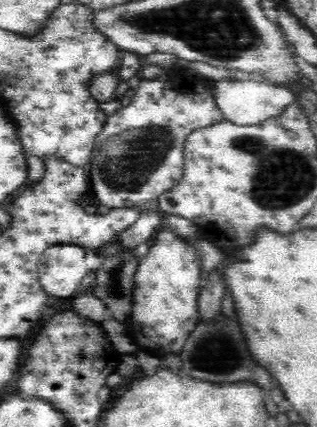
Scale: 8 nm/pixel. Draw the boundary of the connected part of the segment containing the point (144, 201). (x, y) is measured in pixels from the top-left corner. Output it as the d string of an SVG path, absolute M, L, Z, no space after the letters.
M172 62L172 66L164 66L159 78L142 80L135 90L136 96L131 98L127 106L122 106L114 114L107 115L96 138L96 148L92 154L92 162L88 167L92 195L100 204L112 211L128 209L147 213L152 204L164 191L170 190L180 180L184 157L181 154L186 138L194 131L208 126L216 126L225 121L218 108L214 92L216 81L204 78L204 75L189 70L189 66L181 66L181 62Z

